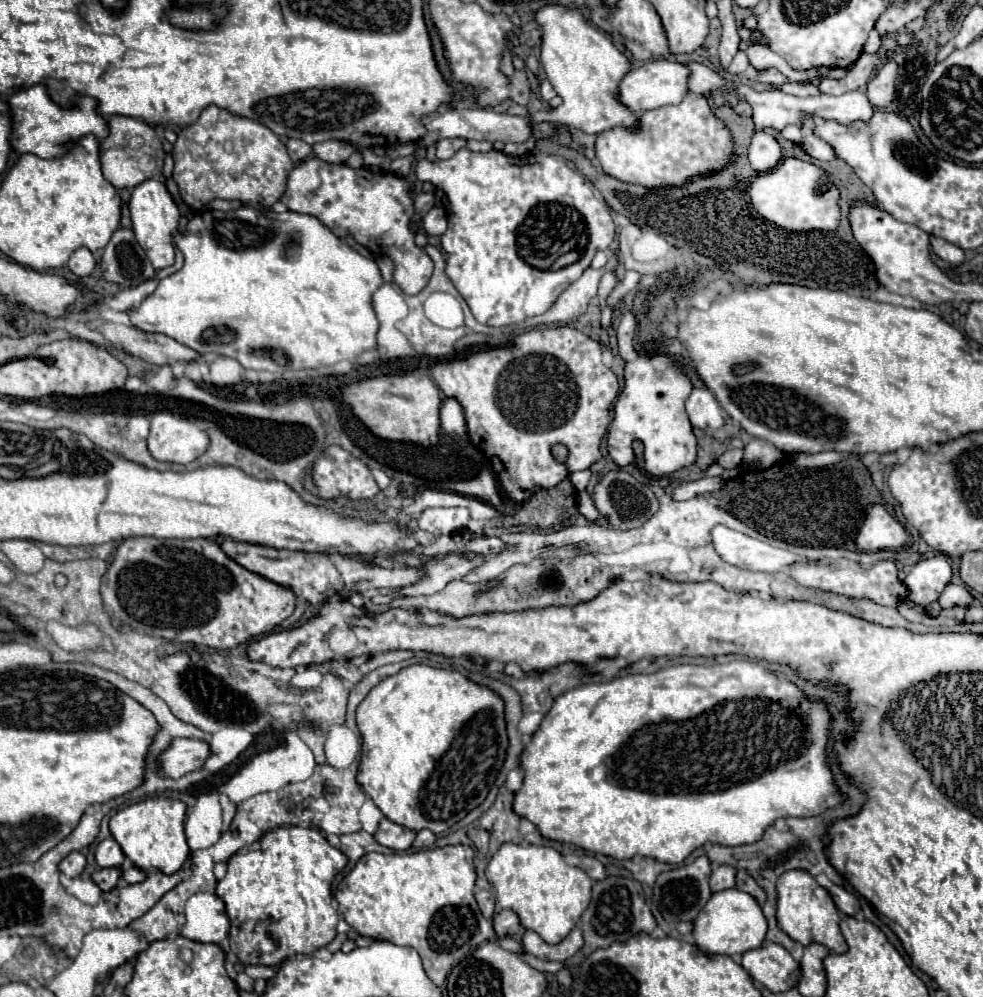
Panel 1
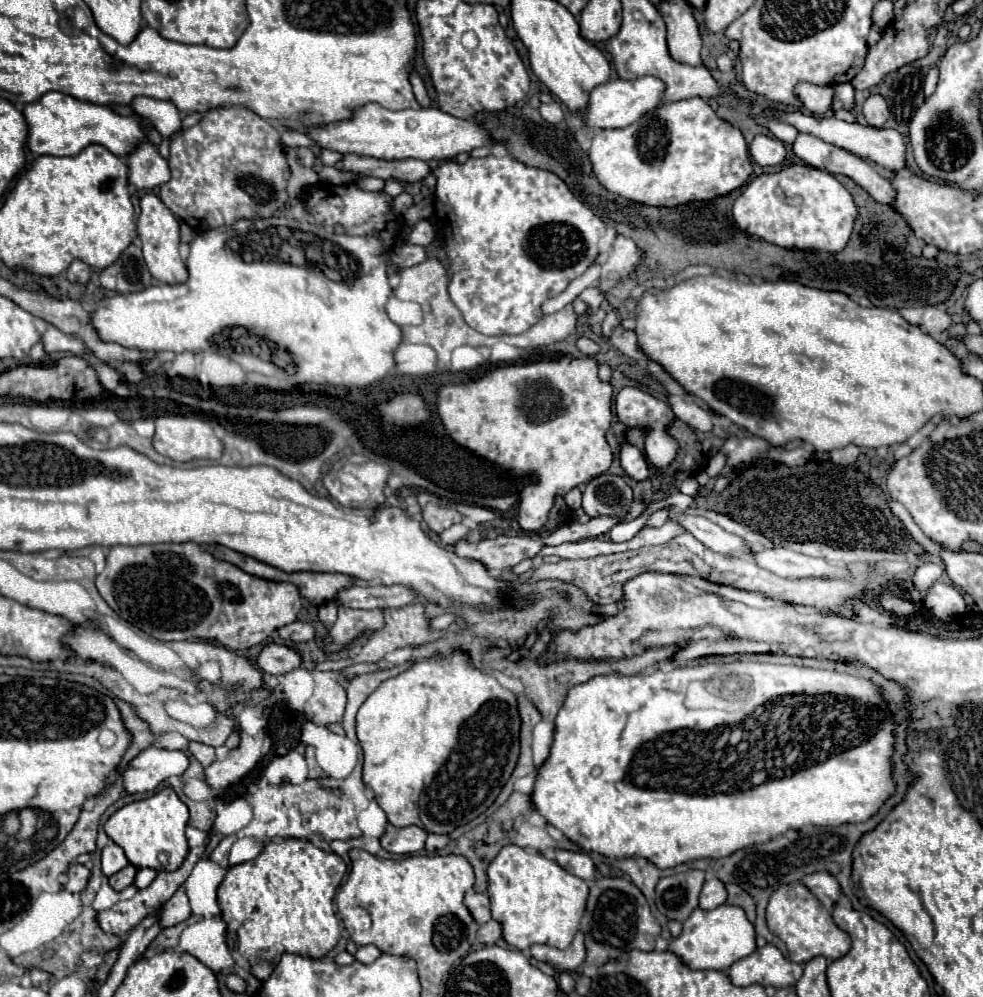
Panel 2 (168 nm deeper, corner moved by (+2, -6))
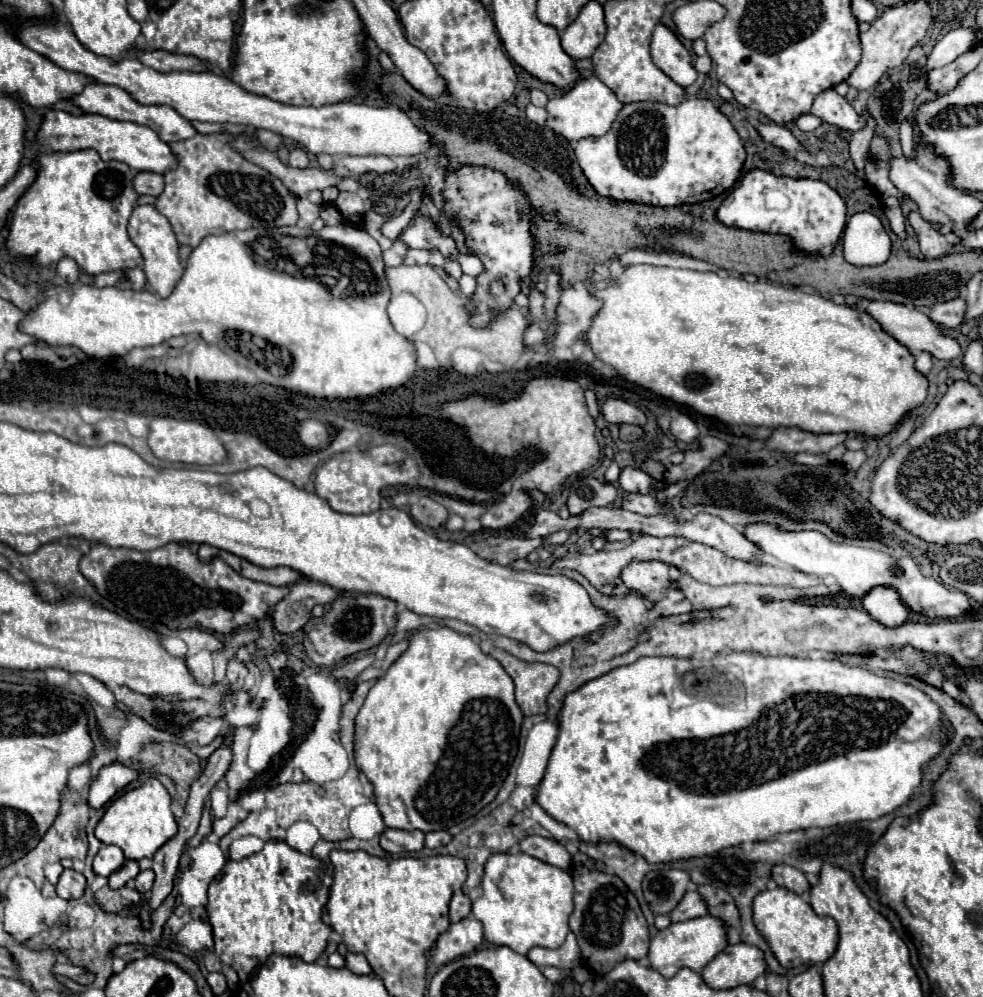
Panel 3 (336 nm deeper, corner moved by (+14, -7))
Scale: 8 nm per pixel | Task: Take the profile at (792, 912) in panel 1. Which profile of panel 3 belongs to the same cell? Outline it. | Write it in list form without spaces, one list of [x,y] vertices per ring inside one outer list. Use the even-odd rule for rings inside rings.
[[[786,888],[764,890],[754,898],[754,926],[770,944],[776,960],[784,968],[826,962],[838,946],[838,926],[830,916],[818,916],[812,906]]]

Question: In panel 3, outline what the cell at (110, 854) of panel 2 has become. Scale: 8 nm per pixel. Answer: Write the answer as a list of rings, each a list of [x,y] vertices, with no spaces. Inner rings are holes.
[[[102,846],[100,852],[94,858],[94,872],[98,876],[110,876],[114,870],[118,870],[124,864],[126,856],[118,846]]]

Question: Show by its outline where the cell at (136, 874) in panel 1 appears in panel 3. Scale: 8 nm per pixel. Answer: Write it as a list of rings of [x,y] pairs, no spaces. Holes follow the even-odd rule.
[[[142,870],[142,872],[136,876],[134,884],[136,884],[136,890],[138,890],[138,892],[142,892],[142,894],[150,892],[150,890],[152,890],[152,884],[154,884],[154,870]]]

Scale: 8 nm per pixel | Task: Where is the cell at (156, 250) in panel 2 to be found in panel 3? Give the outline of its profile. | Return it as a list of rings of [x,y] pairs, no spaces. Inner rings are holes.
[[[136,206],[128,220],[128,236],[142,252],[144,272],[146,272],[150,288],[160,298],[168,298],[184,272],[184,266],[180,264],[180,258],[178,258],[178,240],[172,232],[172,226],[168,224],[168,220],[164,220],[160,212],[156,212],[154,206]]]

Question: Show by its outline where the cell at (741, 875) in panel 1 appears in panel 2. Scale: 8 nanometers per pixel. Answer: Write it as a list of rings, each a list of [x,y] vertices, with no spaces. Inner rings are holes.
[[[728,883],[728,885],[726,885],[726,889],[728,889],[728,901],[726,901],[726,903],[742,907],[742,909],[746,911],[748,919],[750,919],[750,921],[754,921],[754,919],[756,919],[756,905],[754,905],[752,895],[750,895],[750,893],[746,893],[742,887],[738,887],[736,883]]]

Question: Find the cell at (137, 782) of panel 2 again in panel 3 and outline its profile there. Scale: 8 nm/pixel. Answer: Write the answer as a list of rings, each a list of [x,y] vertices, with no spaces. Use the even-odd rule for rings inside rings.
[[[108,764],[104,766],[96,780],[90,786],[90,794],[88,794],[88,806],[98,810],[102,808],[108,800],[112,800],[112,796],[122,790],[126,784],[130,784],[132,780],[138,778],[138,772],[134,768],[122,766],[122,764]]]

